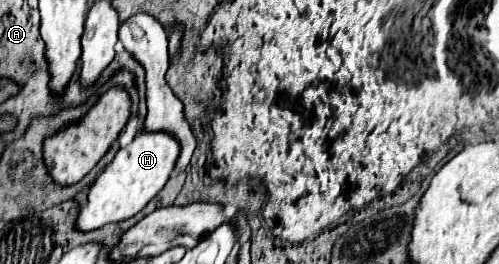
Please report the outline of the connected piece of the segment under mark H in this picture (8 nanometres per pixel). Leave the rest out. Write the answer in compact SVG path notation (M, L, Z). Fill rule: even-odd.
M141 131L127 147L119 149L115 159L95 179L89 189L89 201L79 213L77 229L93 231L107 223L117 223L139 213L169 181L169 175L179 157L179 141L171 133L145 133Z

